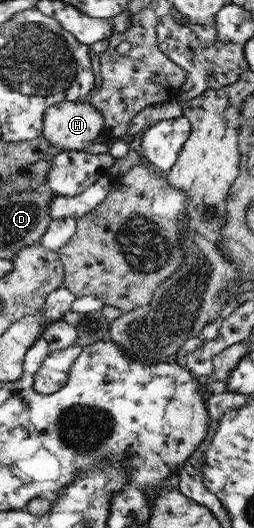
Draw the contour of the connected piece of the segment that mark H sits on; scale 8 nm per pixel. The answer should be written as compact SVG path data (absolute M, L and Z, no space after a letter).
M66 101L52 105L43 115L42 135L51 145L68 151L83 151L103 133L103 111L90 102Z

